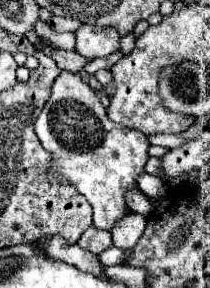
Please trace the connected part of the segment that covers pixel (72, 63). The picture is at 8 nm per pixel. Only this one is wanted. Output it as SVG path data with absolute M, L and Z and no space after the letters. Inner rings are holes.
M43 48L45 54L49 54L51 58L55 58L57 66L61 70L67 70L67 72L79 72L83 70L91 60L89 58L83 58L79 52L67 52L67 50L59 50L59 48Z

